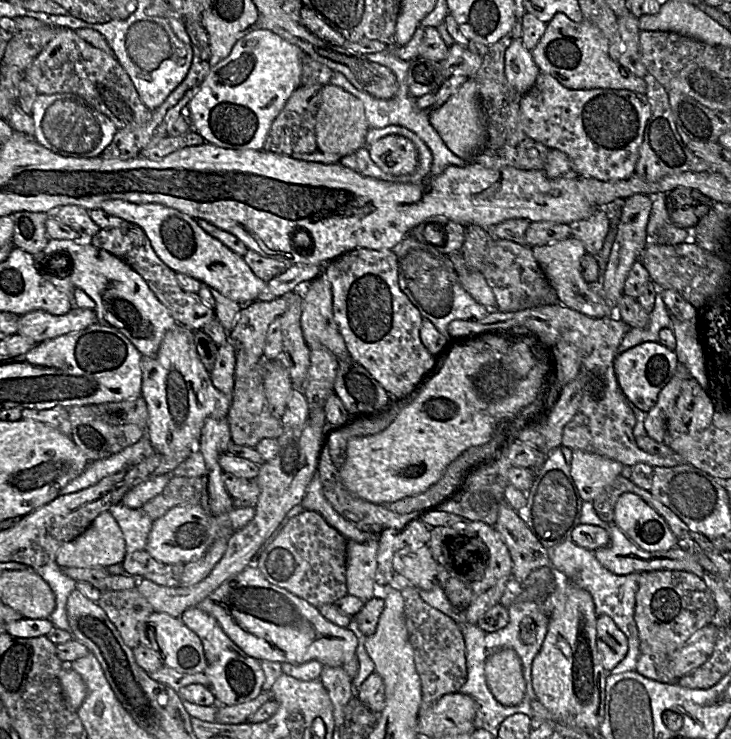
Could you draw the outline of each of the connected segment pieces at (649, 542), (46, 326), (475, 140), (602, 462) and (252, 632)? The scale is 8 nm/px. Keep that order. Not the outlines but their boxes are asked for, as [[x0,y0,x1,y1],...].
[[613,493,677,551],[17,306,98,344],[428,78,486,162],[570,449,623,502],[196,565,358,666]]

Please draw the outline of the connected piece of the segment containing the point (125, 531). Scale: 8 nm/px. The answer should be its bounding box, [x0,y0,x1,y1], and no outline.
[108,502,153,555]

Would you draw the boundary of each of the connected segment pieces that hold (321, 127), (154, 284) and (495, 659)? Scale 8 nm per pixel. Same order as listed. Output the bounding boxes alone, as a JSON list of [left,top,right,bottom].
[[315,83,369,157],[89,222,216,331],[484,648,526,706]]

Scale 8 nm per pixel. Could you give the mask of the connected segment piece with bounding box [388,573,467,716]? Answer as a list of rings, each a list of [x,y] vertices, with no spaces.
[[[395,573],[388,586],[398,590],[404,599],[406,627],[421,680],[422,703],[419,712],[422,716],[430,712],[442,696],[459,692],[465,683],[467,669],[463,635],[455,621],[424,602],[419,590],[406,578]]]

